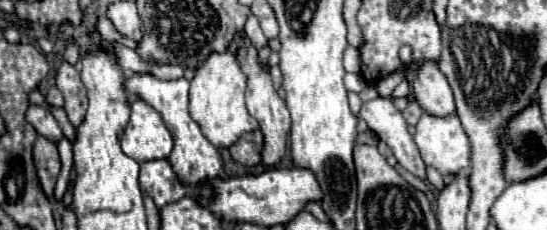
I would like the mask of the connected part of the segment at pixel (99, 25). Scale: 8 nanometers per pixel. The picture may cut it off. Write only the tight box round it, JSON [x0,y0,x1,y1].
[94,16,138,48]

